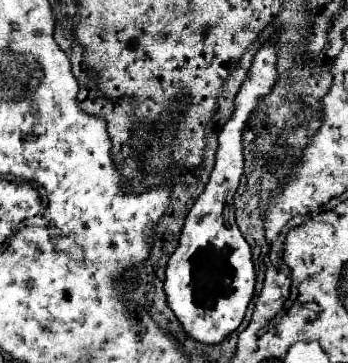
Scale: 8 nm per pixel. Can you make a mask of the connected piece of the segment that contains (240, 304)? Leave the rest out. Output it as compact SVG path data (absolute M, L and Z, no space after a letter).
M266 43L254 57L248 79L236 95L236 111L232 119L224 125L218 141L216 165L204 193L196 199L190 209L180 243L166 265L164 291L168 307L174 311L176 319L182 323L188 337L206 345L222 343L244 319L246 307L254 295L254 265L250 245L242 237L236 219L232 197L242 177L242 129L252 109L256 109L258 99L268 95L276 81L276 51Z

